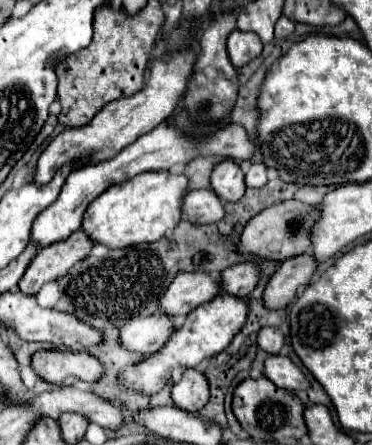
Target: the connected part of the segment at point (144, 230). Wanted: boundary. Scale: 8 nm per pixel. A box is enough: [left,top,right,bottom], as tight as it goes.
[83,170,189,248]

